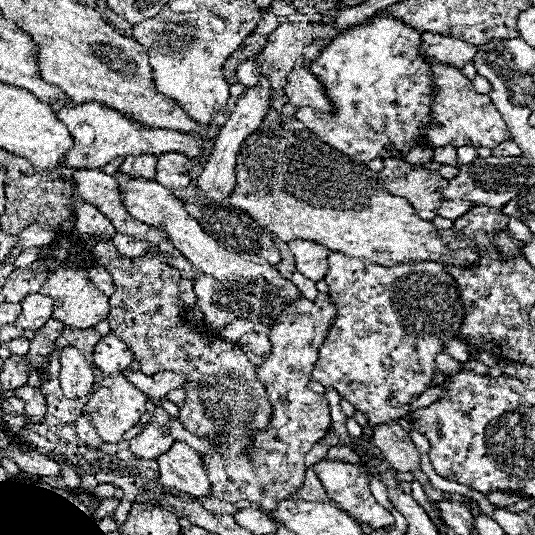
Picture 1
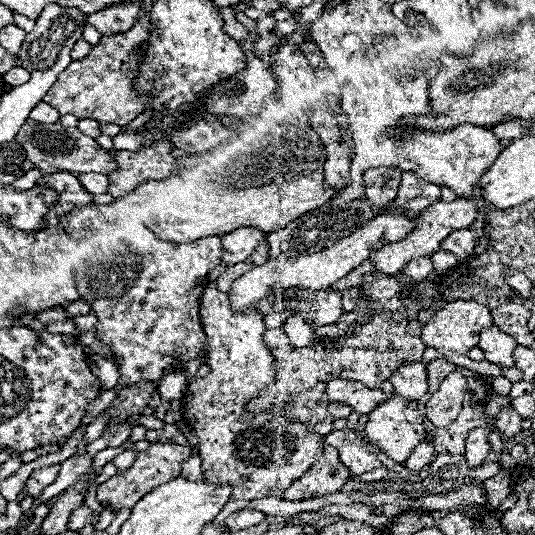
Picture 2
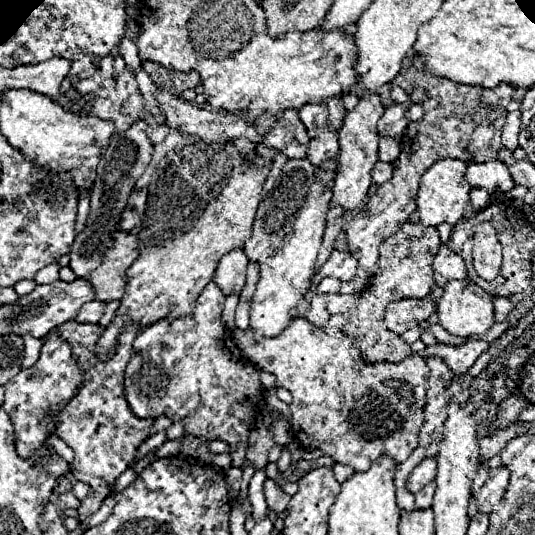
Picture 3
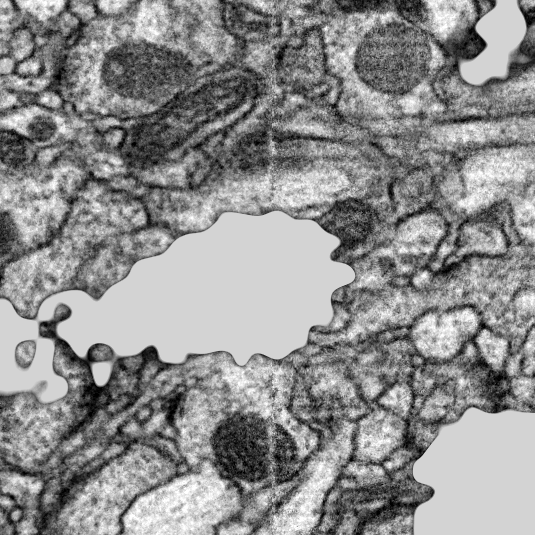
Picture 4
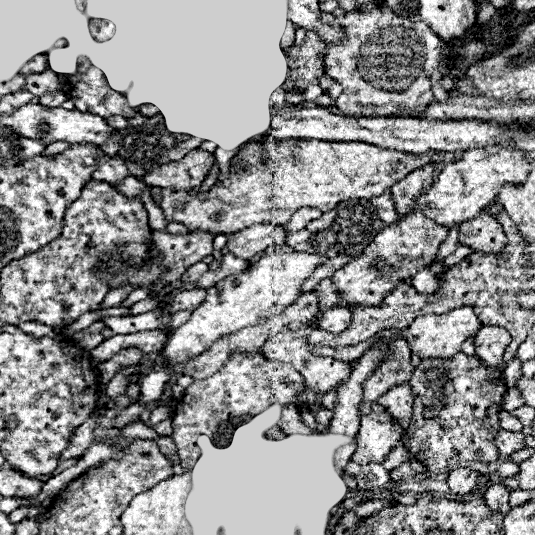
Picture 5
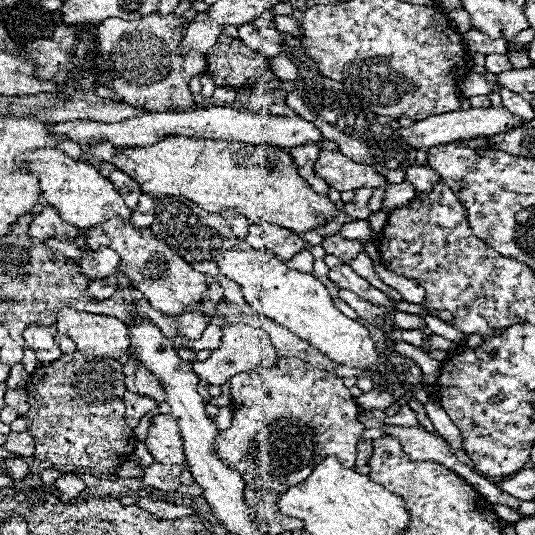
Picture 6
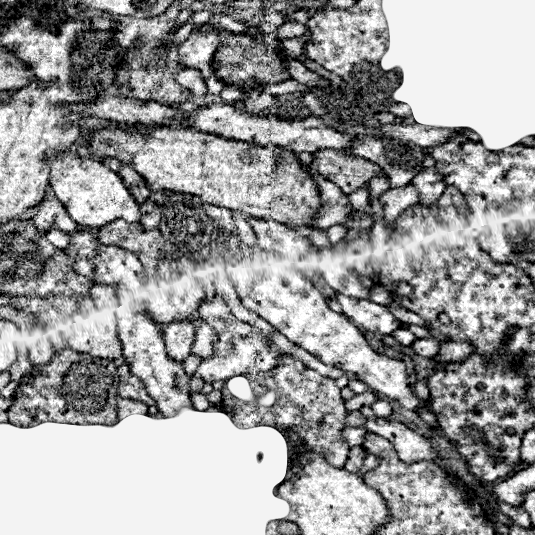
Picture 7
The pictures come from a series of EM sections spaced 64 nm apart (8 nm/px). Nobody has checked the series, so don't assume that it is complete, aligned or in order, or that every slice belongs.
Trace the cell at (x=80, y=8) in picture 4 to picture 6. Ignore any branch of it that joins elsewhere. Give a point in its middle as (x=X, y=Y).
(x=451, y=0)

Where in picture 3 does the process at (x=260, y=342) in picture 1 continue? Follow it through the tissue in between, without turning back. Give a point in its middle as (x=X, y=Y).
(x=318, y=315)

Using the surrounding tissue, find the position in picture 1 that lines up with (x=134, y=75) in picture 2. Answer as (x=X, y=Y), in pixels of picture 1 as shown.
(x=425, y=96)

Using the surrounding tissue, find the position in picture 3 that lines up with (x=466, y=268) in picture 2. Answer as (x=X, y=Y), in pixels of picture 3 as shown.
(x=412, y=141)

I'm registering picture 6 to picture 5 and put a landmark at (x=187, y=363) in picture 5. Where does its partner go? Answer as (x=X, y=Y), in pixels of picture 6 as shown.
(x=347, y=363)

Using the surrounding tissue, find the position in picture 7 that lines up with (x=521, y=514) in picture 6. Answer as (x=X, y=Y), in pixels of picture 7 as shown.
(x=513, y=516)

